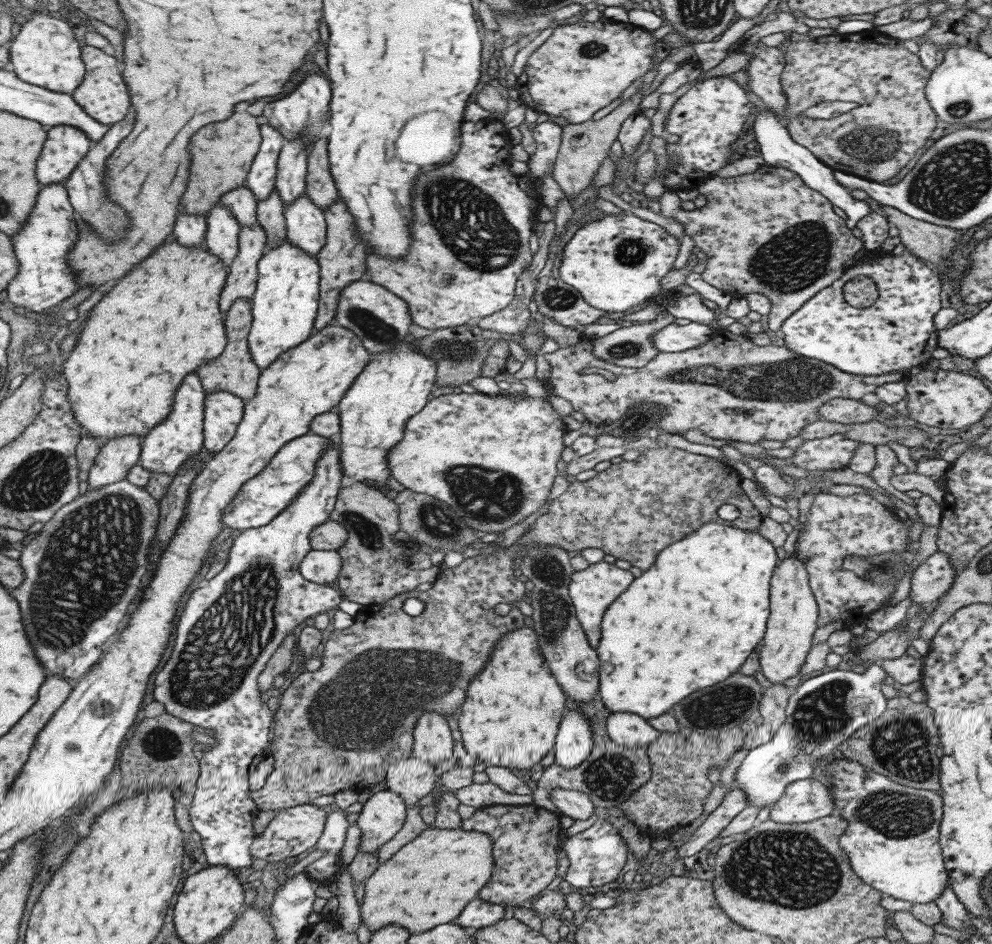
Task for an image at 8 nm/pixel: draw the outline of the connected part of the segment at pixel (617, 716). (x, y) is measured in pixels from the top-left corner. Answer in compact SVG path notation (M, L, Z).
M631 712L609 713L605 728L611 742L631 748L647 746L660 734L646 719Z

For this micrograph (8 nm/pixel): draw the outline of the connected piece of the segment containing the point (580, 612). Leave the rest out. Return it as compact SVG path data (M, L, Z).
M604 561L589 564L587 568L571 574L568 584L568 595L572 600L574 614L591 648L595 648L599 642L600 620L608 605L612 604L611 602L633 582L633 579L634 577L628 569L623 570L615 567L613 563L609 564Z

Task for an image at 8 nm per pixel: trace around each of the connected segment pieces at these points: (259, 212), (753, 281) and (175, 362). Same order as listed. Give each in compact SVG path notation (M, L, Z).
M275 188L265 200L259 200L256 204L256 222L261 226L261 230L266 234L264 252L269 252L269 248L277 248L279 242L286 238L286 224L283 216L283 208Z
M763 166L763 174L756 169L749 174L728 178L713 175L699 184L698 194L705 198L704 206L681 210L679 197L673 190L665 190L658 198L661 215L679 222L694 247L705 253L705 268L700 276L707 284L734 297L757 293L769 299L771 308L767 313L767 326L773 332L779 333L783 320L813 294L837 280L844 271L842 264L853 259L862 247L862 240L851 235L845 220L833 213L831 202L785 168Z
M176 241L169 244L161 243L157 250L153 250L153 254L143 260L141 264L137 264L127 276L121 278L119 284L115 284L105 296L109 298L101 298L87 313L87 317L82 322L80 336L76 346L65 357L62 371L62 378L66 385L66 402L71 408L73 420L79 424L80 428L89 436L97 438L97 441L105 442L109 438L117 438L117 436L137 436L139 440L153 426L157 426L159 422L163 422L167 418L167 414L171 412L171 404L173 404L173 396L177 386L181 384L181 380L189 374L195 372L199 366L203 366L209 360L217 359L223 352L226 346L226 334L224 332L223 316L219 316L217 310L217 300L223 283L226 282L226 272L223 270L225 263L217 260L217 256L209 254L205 247L201 246L183 246Z

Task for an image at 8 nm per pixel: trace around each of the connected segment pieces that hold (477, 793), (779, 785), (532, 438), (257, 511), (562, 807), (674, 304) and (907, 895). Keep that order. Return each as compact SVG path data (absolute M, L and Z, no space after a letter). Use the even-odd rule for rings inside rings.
M471 783L469 786L454 791L455 798L459 804L474 807L476 810L491 805L533 805L532 795L507 794L495 784Z
M871 663L861 674L836 669L810 677L797 686L795 693L789 695L783 724L765 744L749 749L735 771L733 787L745 794L746 807L771 808L787 784L809 778L819 758L833 754L843 740L881 715L887 702L881 692L886 676L878 664Z
M459 391L447 393L429 400L417 414L405 420L401 440L387 450L388 468L390 476L405 489L432 496L447 504L475 533L503 533L545 504L553 478L558 475L556 466L564 448L561 438L566 430L562 417L545 398L465 394ZM457 466L475 466L479 470L451 470Z
M309 432L285 442L275 452L275 456L271 458L267 467L263 468L259 475L247 480L233 496L233 500L223 508L223 514L221 514L223 527L243 531L247 528L262 527L271 522L283 508L287 508L287 504L291 504L297 498L301 488L309 484L309 480L314 476L321 452L333 440L330 437L317 436Z
M555 788L549 792L550 807L555 808L565 817L575 820L587 820L594 809L594 804L587 795L579 791Z
M699 293L694 295L675 295L668 299L665 306L666 311L674 318L685 318L685 320L698 321L699 324L711 328L717 327L717 321L713 320L711 309L705 307Z
M847 758L833 759L823 770L831 783L827 789L833 806L847 822L838 846L847 855L852 872L883 896L911 904L939 898L949 883L938 844L942 798L935 791L901 786Z

